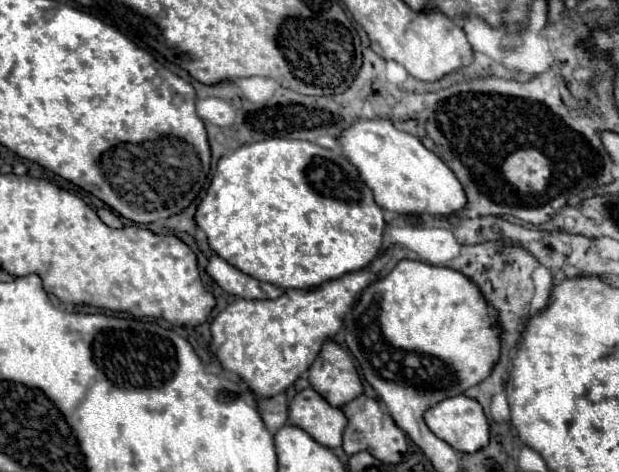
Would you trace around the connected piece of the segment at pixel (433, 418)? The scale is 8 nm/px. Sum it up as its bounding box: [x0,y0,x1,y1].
[423,395,489,453]

